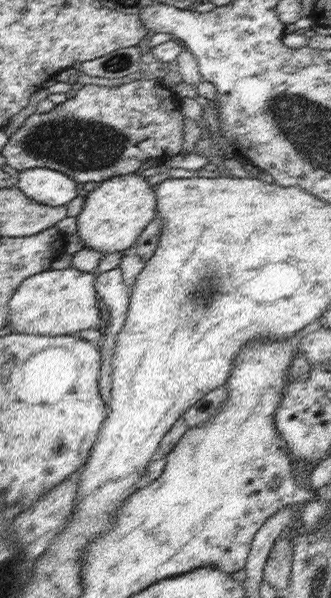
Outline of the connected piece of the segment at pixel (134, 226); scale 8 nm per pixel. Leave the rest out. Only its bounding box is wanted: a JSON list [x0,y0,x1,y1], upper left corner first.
[77,173,157,255]

